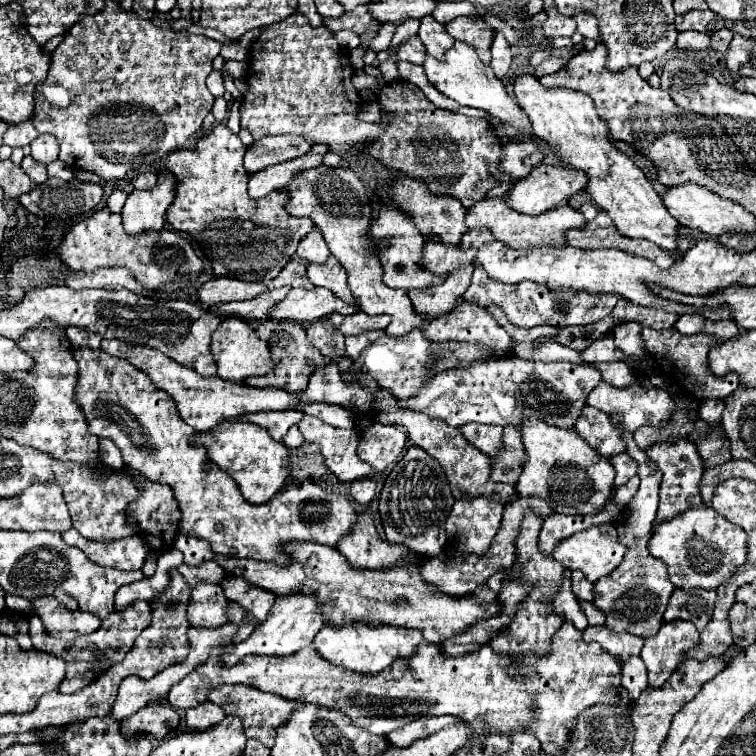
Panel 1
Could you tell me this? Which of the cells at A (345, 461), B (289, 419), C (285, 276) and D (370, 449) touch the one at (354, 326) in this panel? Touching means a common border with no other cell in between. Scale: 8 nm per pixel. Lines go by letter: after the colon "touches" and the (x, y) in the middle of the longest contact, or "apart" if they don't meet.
A: apart
B: apart
C: apart
D: apart

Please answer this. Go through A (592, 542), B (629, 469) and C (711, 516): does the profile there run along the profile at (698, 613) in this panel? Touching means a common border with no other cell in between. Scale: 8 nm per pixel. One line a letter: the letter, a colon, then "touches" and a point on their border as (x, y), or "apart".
A: apart
B: apart
C: touches (695, 587)

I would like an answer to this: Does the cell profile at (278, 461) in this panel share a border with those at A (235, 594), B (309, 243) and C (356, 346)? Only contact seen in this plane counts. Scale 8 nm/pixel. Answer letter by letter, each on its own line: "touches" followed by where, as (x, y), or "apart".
A: apart
B: apart
C: apart

